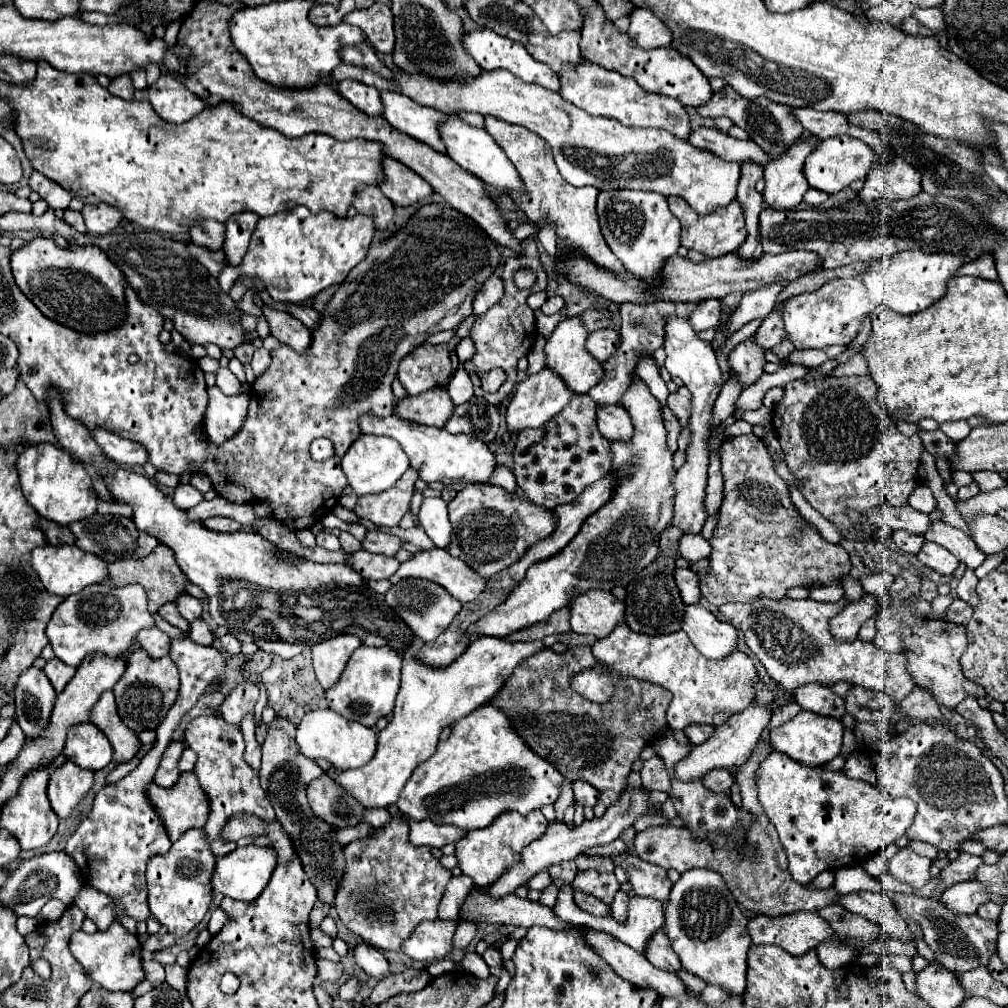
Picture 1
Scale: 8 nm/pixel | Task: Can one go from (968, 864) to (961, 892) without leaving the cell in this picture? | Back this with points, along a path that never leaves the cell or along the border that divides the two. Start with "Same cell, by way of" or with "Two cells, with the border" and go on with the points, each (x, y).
Two cells, with the border (940, 897), (941, 894), (943, 894), (943, 892), (948, 887), (951, 887), (956, 883), (971, 881), (975, 878)

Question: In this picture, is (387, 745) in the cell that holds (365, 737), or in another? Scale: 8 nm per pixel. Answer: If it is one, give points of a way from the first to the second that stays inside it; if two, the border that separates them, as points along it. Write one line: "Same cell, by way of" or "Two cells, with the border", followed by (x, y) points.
Two cells, with the border (336, 771), (347, 771), (348, 769), (362, 768), (364, 767), (364, 765), (369, 764), (369, 762), (374, 758), (374, 755), (377, 751), (377, 732)

